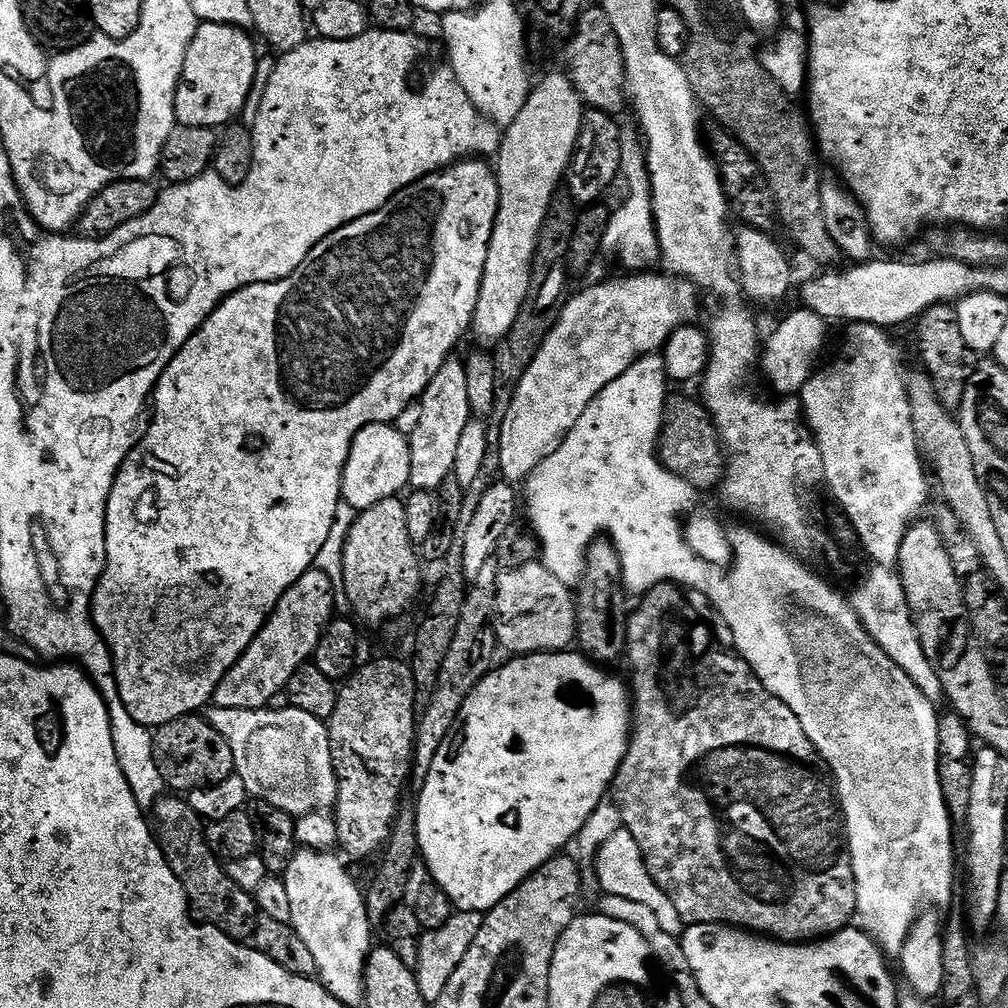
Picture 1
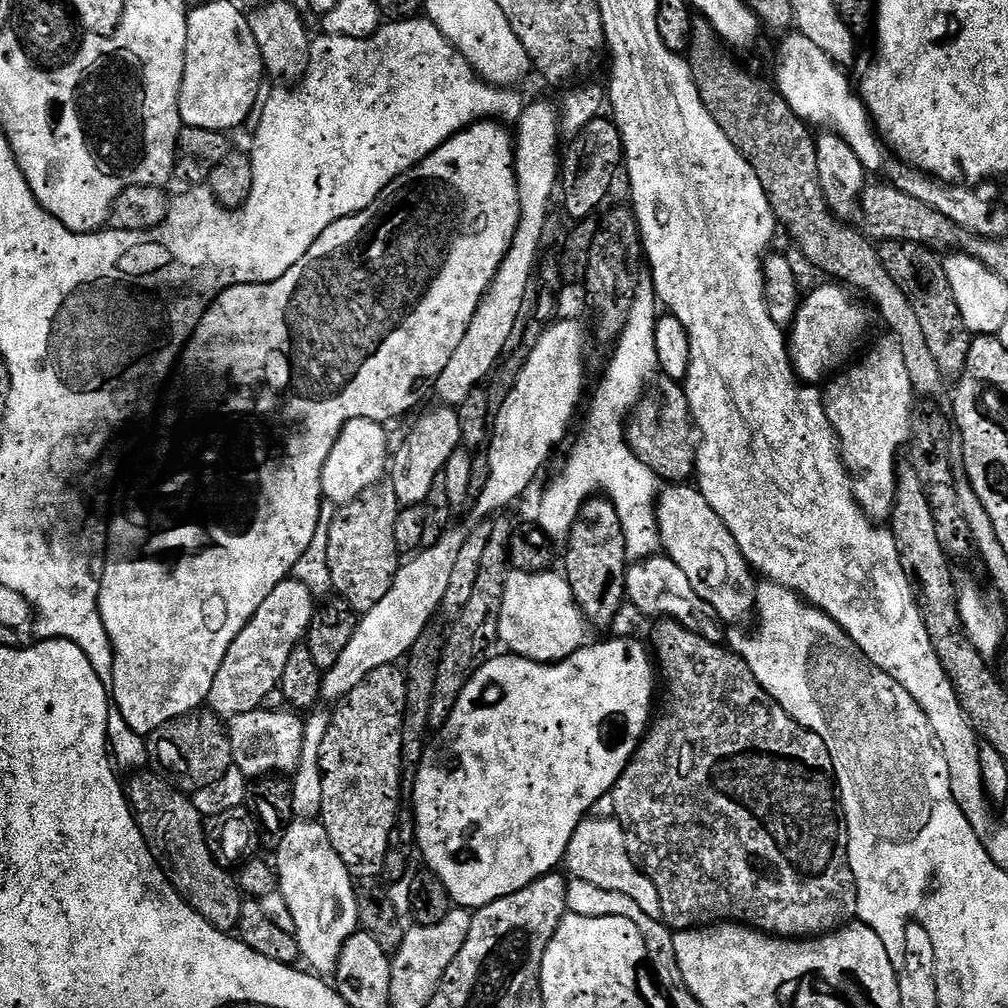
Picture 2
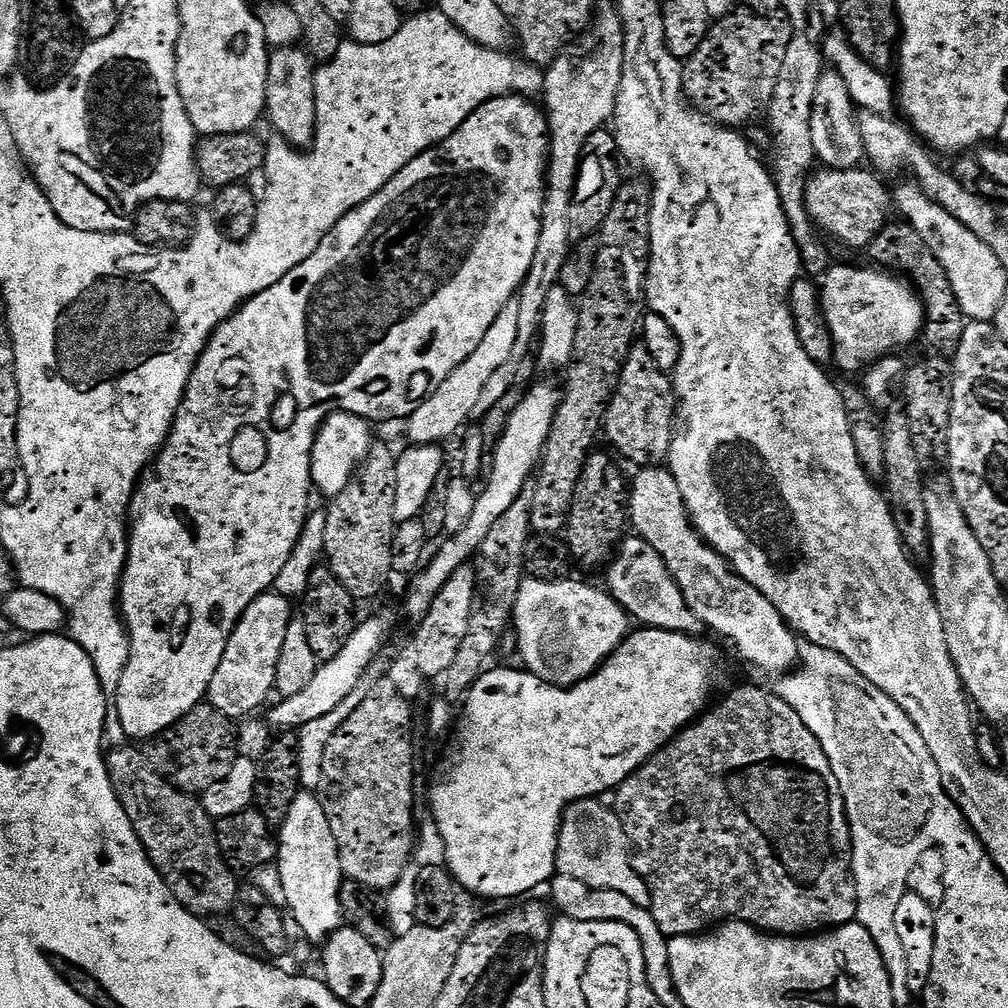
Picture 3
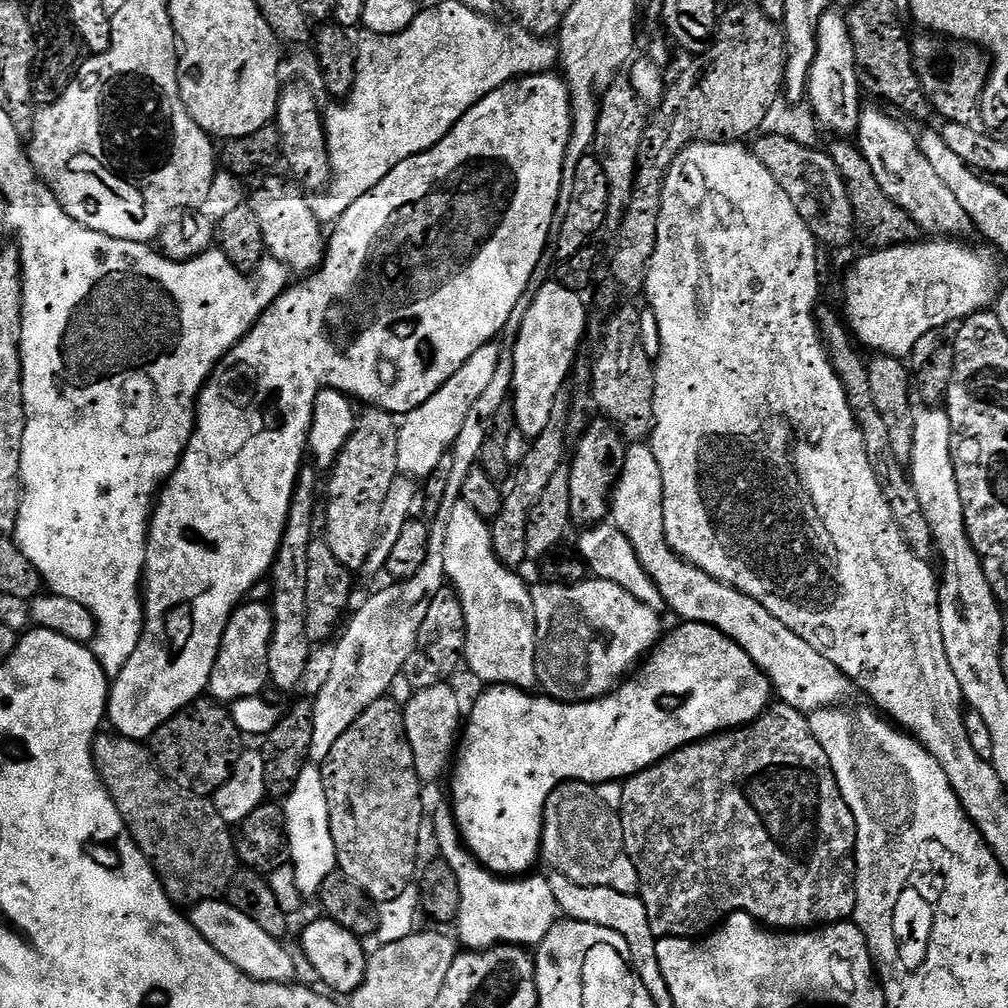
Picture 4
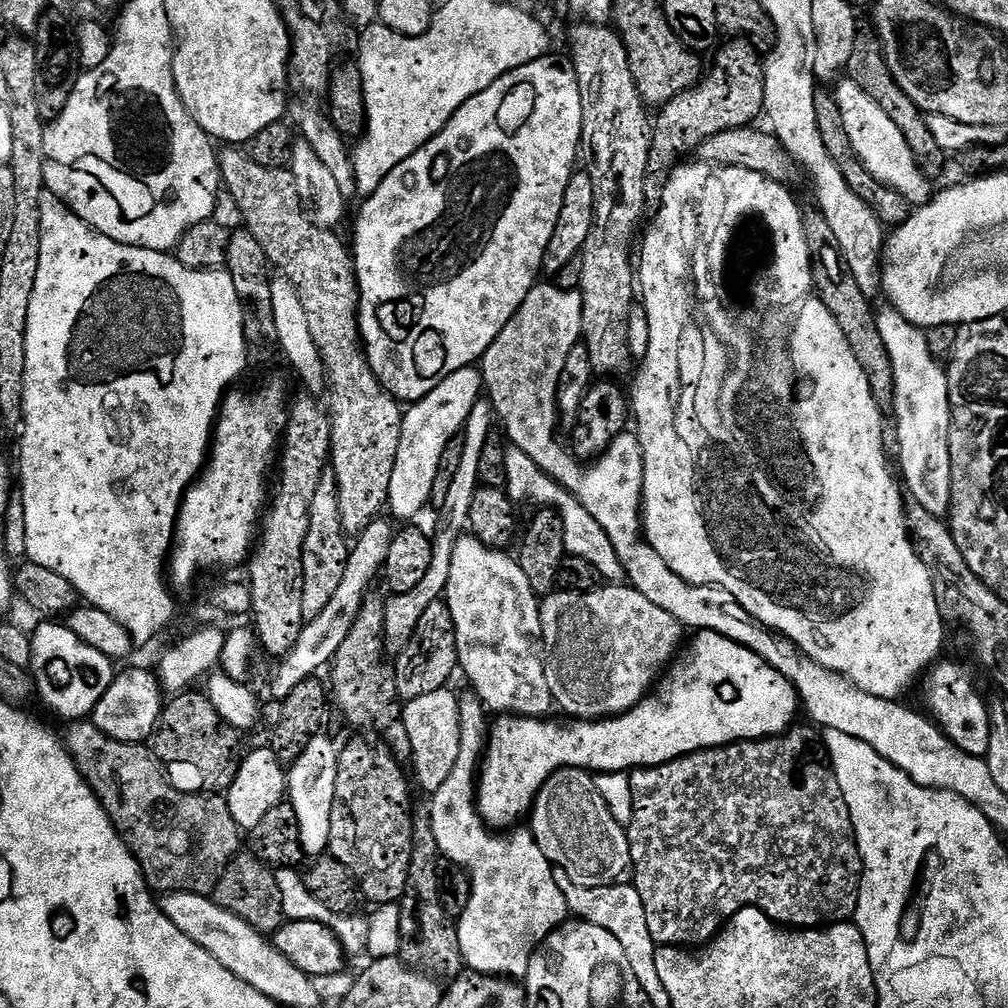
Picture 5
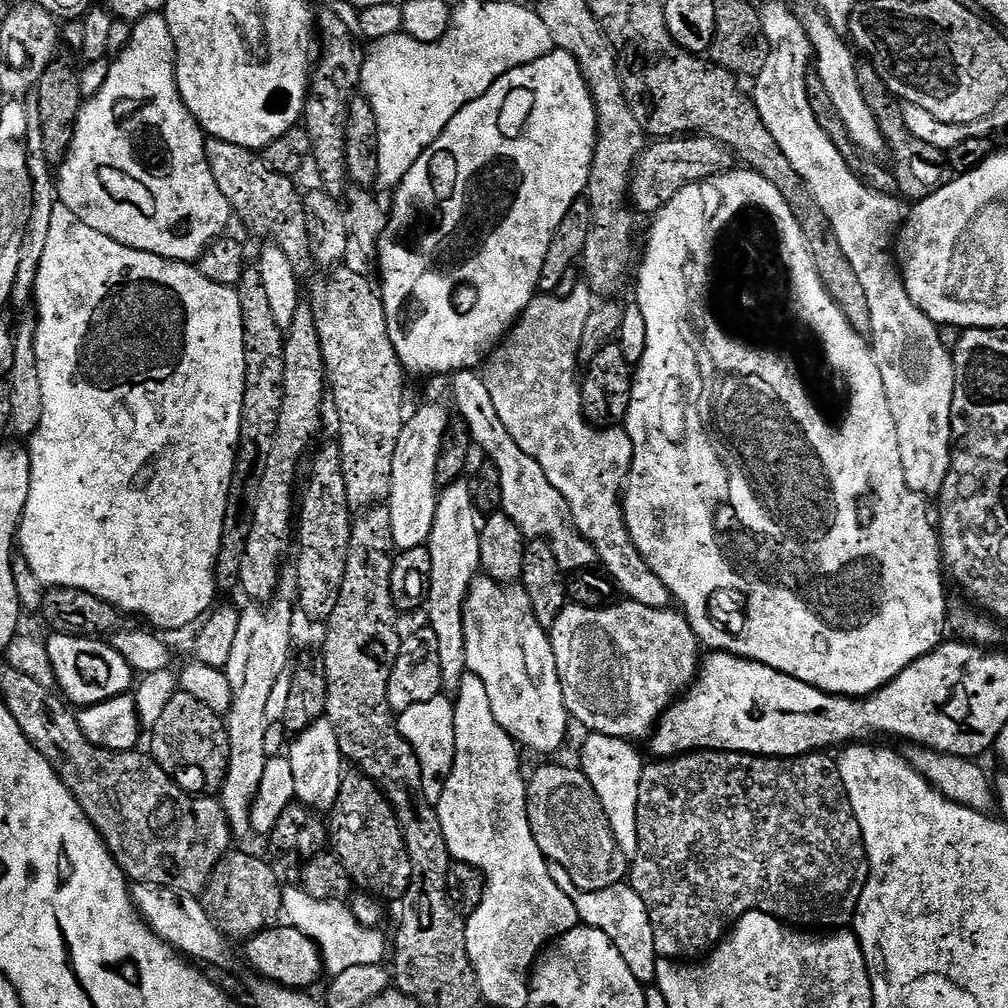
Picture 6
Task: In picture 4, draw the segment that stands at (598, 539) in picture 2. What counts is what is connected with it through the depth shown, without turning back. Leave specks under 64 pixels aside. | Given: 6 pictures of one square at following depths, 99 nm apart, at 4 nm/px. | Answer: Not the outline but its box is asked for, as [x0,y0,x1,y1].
[567,418,629,526]

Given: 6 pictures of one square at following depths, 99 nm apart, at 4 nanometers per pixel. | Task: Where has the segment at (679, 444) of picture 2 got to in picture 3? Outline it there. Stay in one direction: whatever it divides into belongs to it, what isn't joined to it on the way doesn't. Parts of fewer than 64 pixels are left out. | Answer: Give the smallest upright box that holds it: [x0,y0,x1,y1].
[603,346,677,466]

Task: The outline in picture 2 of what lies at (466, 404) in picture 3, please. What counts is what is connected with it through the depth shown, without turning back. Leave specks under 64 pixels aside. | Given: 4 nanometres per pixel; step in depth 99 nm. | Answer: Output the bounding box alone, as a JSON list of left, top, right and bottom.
[434,100,562,406]

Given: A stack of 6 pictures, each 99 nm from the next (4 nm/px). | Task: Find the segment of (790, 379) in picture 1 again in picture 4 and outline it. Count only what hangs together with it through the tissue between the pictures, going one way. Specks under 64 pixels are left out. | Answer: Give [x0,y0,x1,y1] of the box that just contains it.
[842,238,1000,357]

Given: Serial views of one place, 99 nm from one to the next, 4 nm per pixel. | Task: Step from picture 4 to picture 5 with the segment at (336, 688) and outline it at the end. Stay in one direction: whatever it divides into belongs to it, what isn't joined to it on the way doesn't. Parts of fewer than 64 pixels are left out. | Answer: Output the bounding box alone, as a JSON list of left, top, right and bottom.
[384,398,496,652]

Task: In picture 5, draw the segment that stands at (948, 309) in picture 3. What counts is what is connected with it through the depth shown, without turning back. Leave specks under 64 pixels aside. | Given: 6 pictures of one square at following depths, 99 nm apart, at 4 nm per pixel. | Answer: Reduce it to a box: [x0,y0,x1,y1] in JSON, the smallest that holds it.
[814,87,914,226]

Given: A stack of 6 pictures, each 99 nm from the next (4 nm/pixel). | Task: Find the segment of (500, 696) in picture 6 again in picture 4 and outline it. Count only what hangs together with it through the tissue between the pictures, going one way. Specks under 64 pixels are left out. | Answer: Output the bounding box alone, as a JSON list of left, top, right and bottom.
[445,500,537,690]

